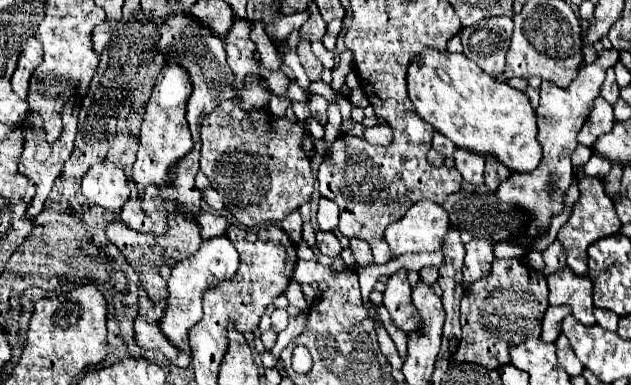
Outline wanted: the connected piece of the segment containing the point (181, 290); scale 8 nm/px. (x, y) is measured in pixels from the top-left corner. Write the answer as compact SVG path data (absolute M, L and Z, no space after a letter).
M224 235L204 241L202 247L192 257L172 267L172 275L168 279L168 293L170 293L168 305L158 327L174 347L178 347L180 351L192 353L188 345L188 329L194 327L202 319L202 293L208 287L216 285L218 281L230 279L236 273L236 269L238 269L238 253L234 245L228 241L228 237Z

